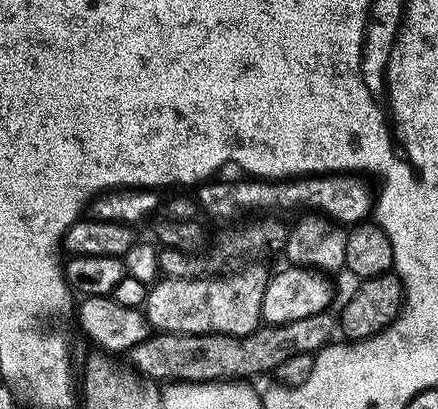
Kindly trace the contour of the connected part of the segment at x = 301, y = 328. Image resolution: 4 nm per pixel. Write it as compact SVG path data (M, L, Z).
M324 312L317 317L308 317L303 321L294 321L290 325L270 327L267 325L246 337L234 338L229 335L176 335L163 333L151 336L142 345L130 352L131 366L143 377L159 383L187 382L209 383L231 379L251 379L264 373L274 373L292 356L311 355L325 349L339 332L339 320L335 314Z

